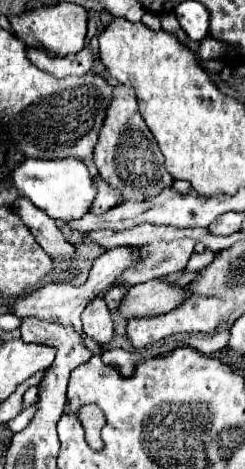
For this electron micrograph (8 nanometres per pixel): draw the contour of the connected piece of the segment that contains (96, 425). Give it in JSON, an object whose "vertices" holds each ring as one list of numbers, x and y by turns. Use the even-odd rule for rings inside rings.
{"vertices":[[83,404,77,412,79,424,85,428,85,436,91,448,103,448,101,430,105,426,105,416,97,404]]}

